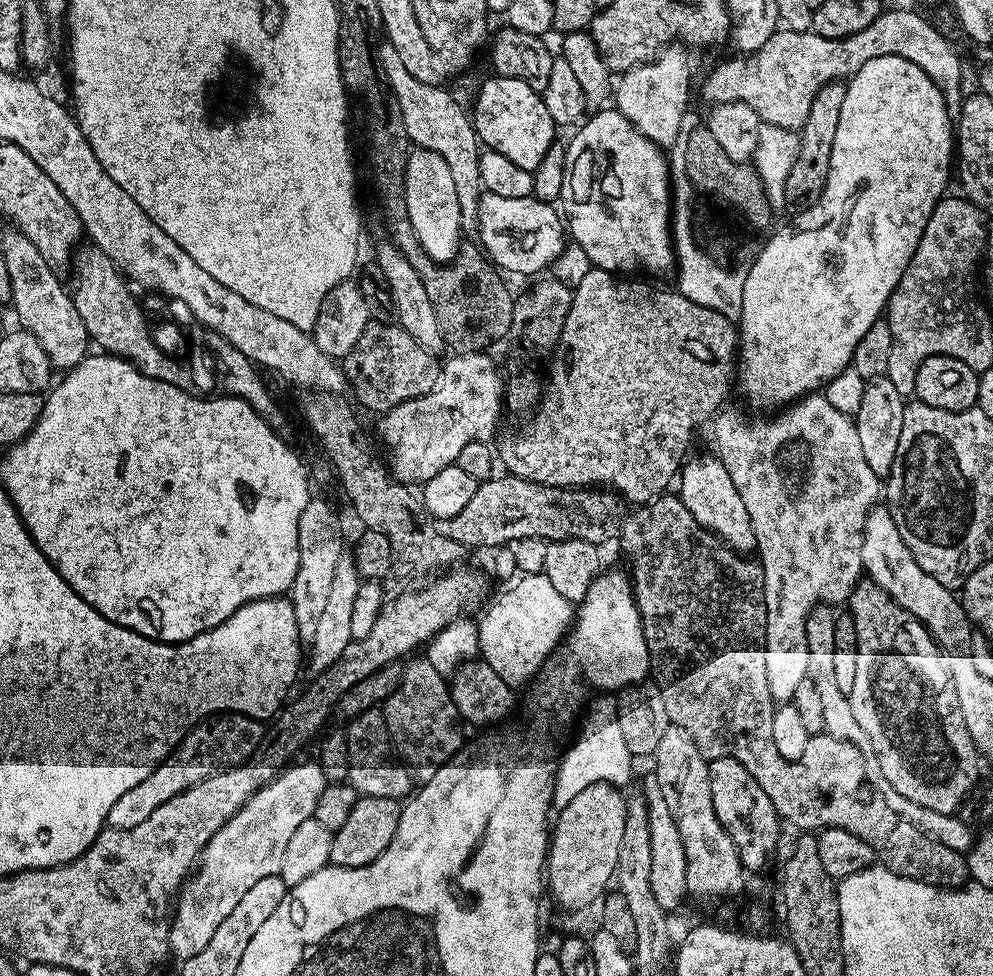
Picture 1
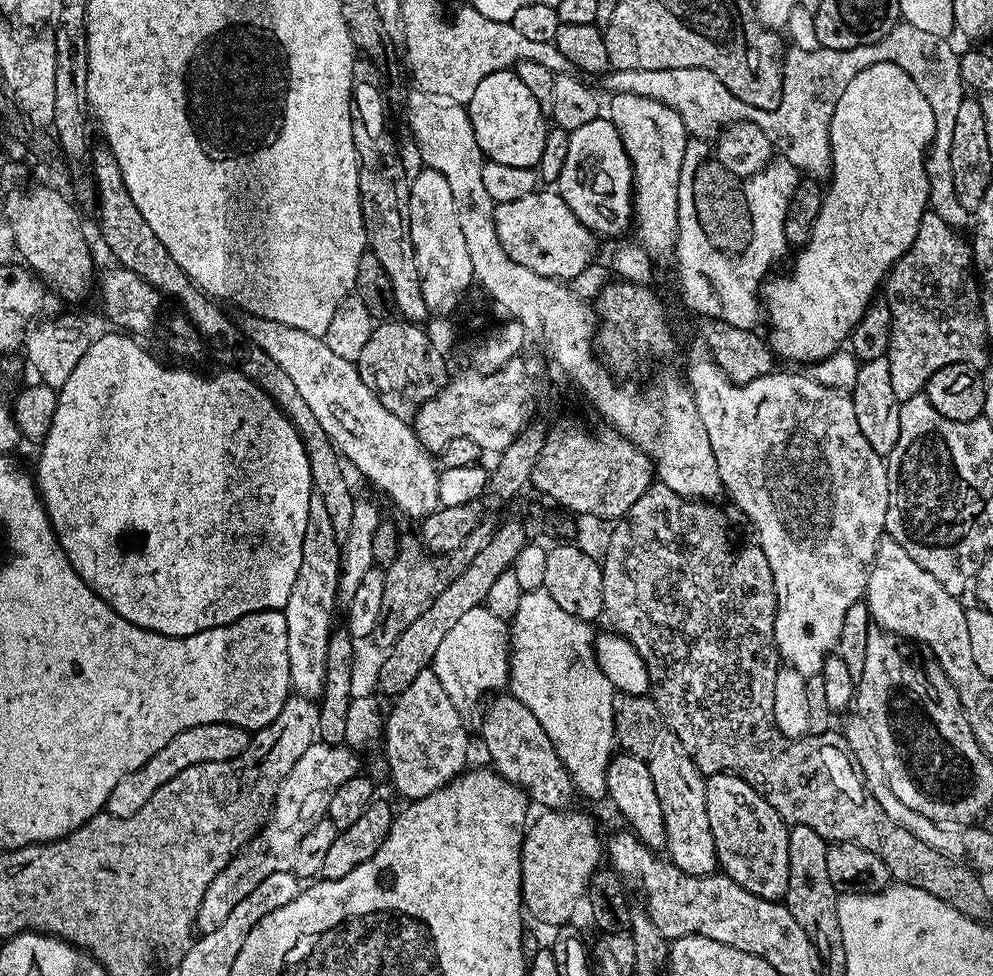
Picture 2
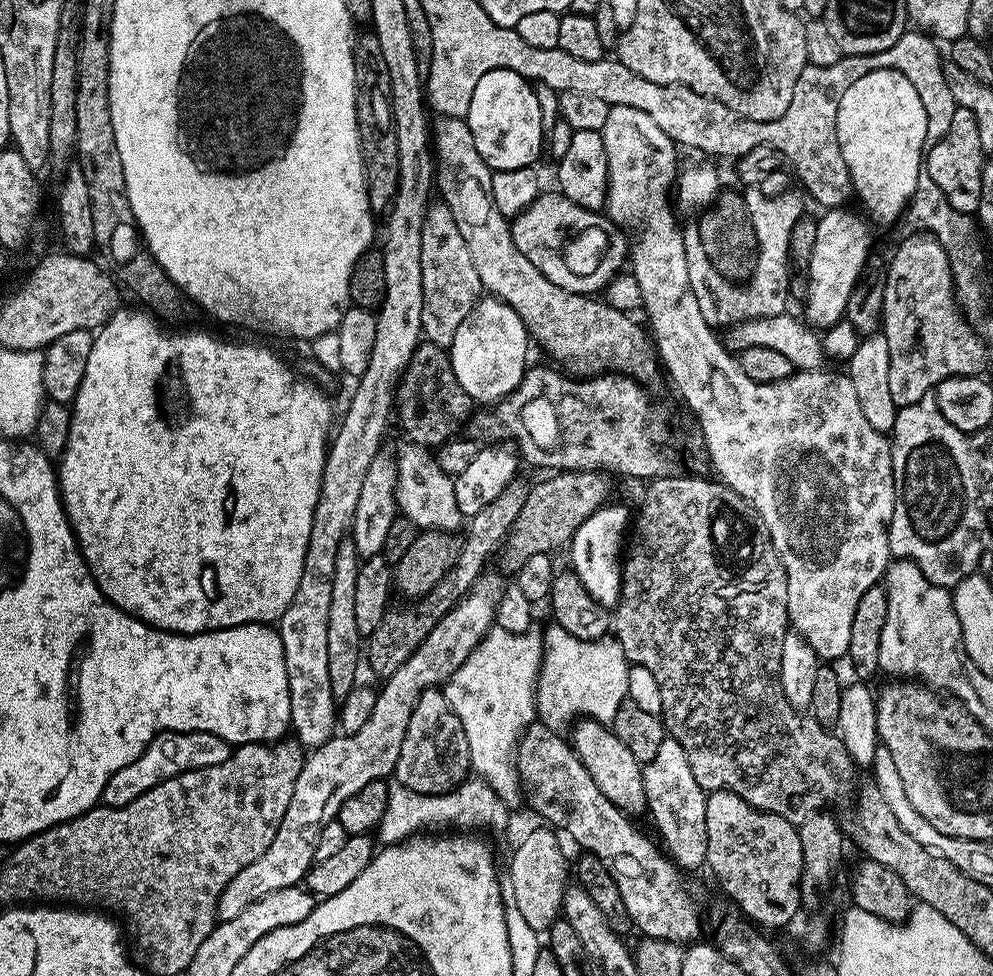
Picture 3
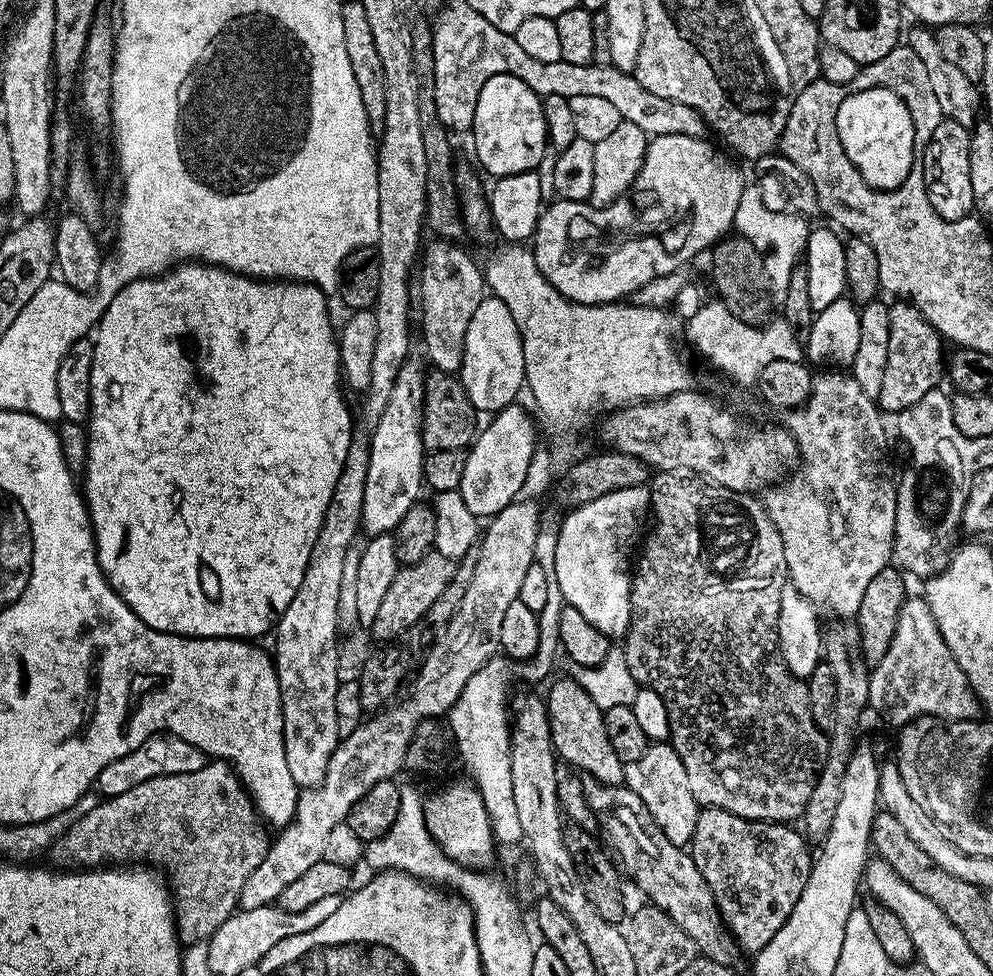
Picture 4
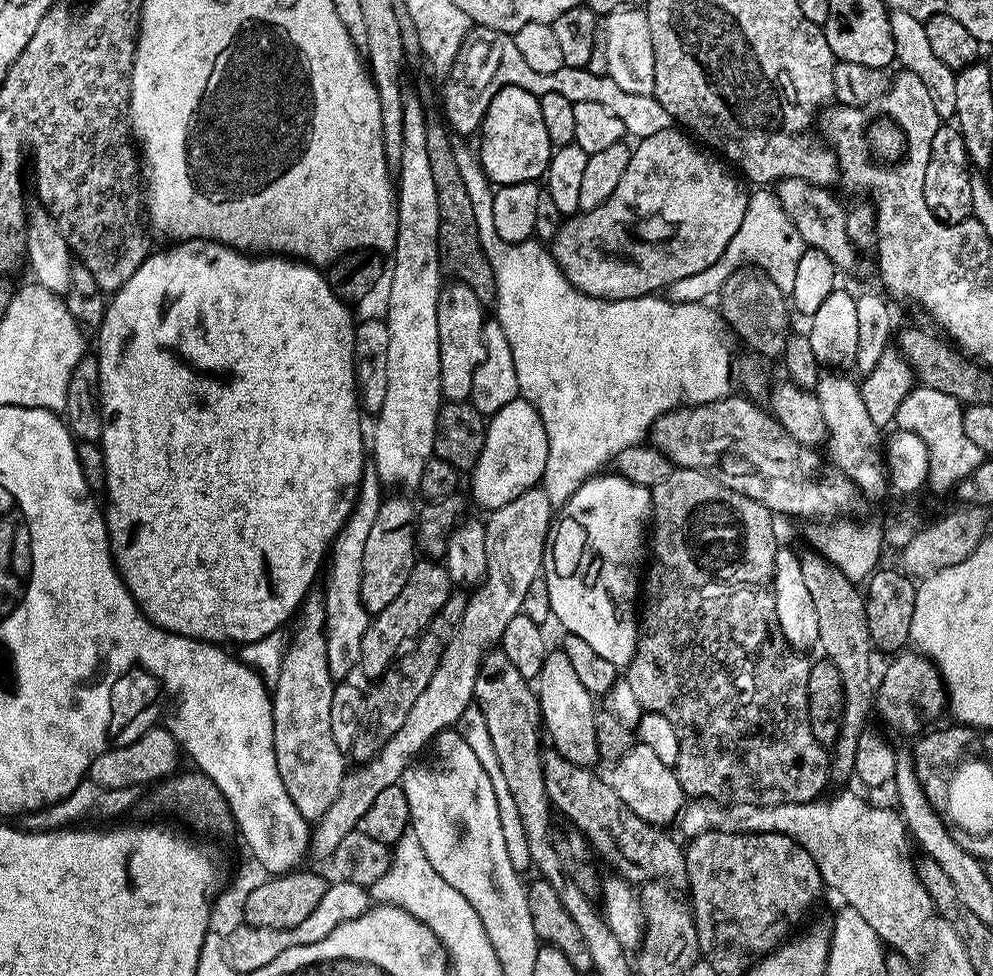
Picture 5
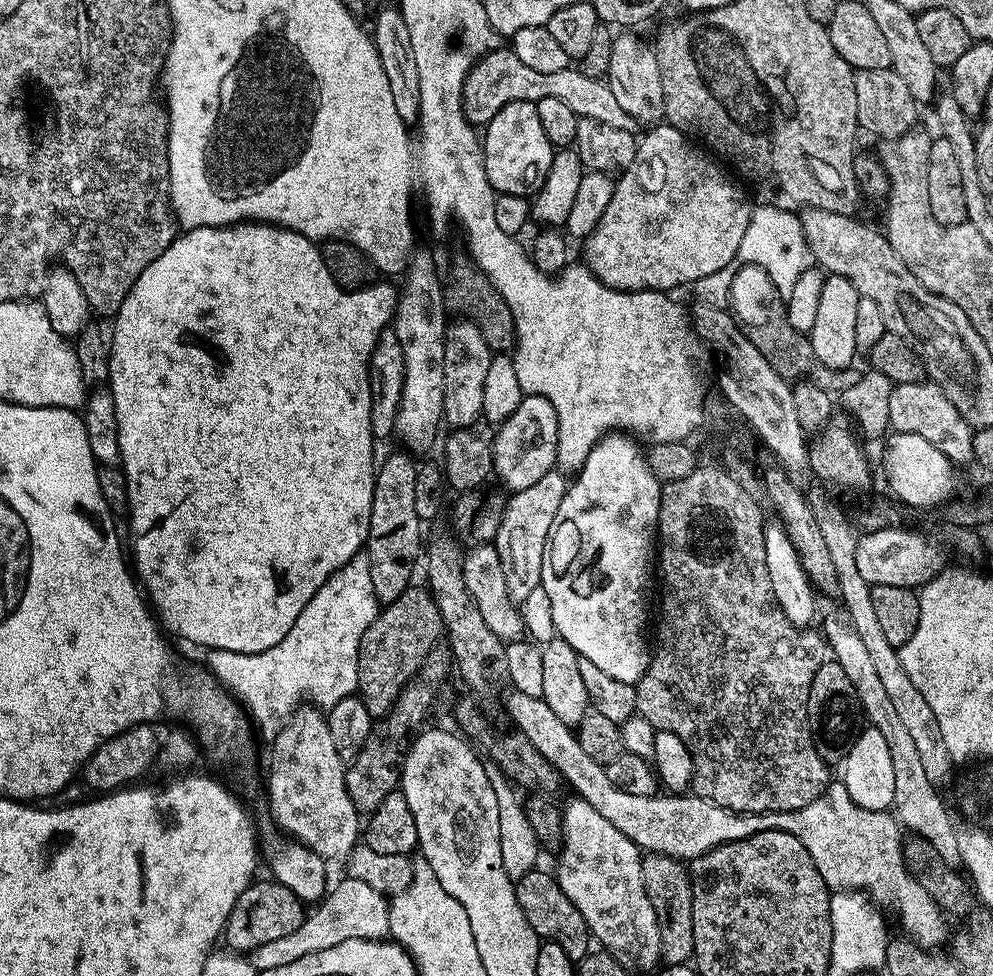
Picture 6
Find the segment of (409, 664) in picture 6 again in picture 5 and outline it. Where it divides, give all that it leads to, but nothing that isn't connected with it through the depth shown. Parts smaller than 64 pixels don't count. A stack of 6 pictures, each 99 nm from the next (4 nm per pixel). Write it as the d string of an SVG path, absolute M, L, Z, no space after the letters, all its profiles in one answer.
M427 558L421 559L413 566L410 578L398 593L398 598L390 603L381 613L373 615L368 621L366 634L362 634L360 655L358 657L359 671L364 671L371 678L379 678L396 663L407 640L412 640L423 633L424 627L431 622L443 603L453 595L454 585L448 577L448 569L443 563L433 562Z

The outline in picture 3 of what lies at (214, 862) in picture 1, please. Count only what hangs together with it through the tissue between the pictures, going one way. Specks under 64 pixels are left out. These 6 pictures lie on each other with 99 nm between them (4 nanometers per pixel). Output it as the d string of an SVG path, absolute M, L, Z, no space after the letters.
M483 571L468 593L430 628L429 636L422 641L410 659L398 667L391 677L383 681L384 689L381 687L377 691L372 716L357 727L360 729L350 733L349 736L333 735L331 740L326 741L322 746L311 749L305 755L302 770L294 782L294 794L290 794L290 806L286 806L286 814L282 818L282 826L278 826L278 834L274 834L274 842L270 842L270 846L266 846L266 854L262 854L262 858L258 858L258 862L250 862L250 866L238 870L238 874L234 874L234 878L230 878L226 890L222 890L220 901L216 907L216 915L220 920L238 918L238 914L242 914L242 910L246 910L246 906L252 906L254 902L258 902L258 898L264 898L266 894L272 894L274 890L297 887L307 877L309 868L316 860L316 843L320 837L322 826L337 819L342 802L346 802L346 798L350 798L350 794L358 794L358 790L362 790L362 786L366 786L366 782L382 780L395 773L398 750L402 750L402 738L406 736L406 726L410 722L410 714L414 710L418 698L425 688L447 681L456 669L463 666L470 653L478 646L488 629L493 626L500 593L505 585L505 577L499 571Z

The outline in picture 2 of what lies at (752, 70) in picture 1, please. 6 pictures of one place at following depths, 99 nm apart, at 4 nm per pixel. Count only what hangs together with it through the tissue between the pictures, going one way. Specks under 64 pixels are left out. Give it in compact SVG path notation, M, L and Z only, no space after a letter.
M867 44L854 46L850 50L830 50L815 48L814 50L798 50L789 47L782 56L784 85L782 98L776 108L762 110L749 108L742 98L730 94L710 70L701 68L679 68L678 70L626 70L625 72L609 71L603 77L609 93L625 92L638 94L642 98L654 98L663 104L669 104L682 118L689 137L712 142L724 129L739 120L750 119L770 138L773 149L783 159L788 160L807 179L824 182L832 174L832 139L830 126L834 118L834 110L838 106L838 98L842 98L846 86L862 70L870 70L872 48Z

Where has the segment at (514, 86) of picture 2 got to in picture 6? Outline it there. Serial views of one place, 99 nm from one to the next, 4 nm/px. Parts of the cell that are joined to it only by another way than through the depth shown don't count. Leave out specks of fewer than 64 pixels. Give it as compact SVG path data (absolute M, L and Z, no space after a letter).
M527 100L502 106L502 110L498 110L498 114L494 114L483 129L482 143L486 178L492 191L501 196L535 197L542 182L546 182L546 174L550 174L550 162L554 155L553 146L542 131L542 121L538 119L535 103Z

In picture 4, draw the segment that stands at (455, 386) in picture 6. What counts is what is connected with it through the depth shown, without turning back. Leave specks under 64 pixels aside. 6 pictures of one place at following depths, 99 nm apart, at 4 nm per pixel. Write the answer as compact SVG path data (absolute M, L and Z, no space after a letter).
M436 238L433 239L433 244L423 249L422 252L422 268L424 264L424 270L421 272L419 271L418 280L420 276L420 294L422 296L422 304L420 306L423 314L424 314L424 348L428 351L428 360L427 363L431 365L435 371L438 372L449 372L451 374L459 373L460 367L463 364L463 342L466 340L466 328L470 324L470 318L474 315L474 310L478 309L478 304L482 302L484 297L486 297L486 276L485 273L482 271L481 265L480 268L478 265L475 264L474 261L471 260L470 257L467 256L466 253L463 252L462 249L459 247L461 246L459 243L456 242L449 242L446 239Z

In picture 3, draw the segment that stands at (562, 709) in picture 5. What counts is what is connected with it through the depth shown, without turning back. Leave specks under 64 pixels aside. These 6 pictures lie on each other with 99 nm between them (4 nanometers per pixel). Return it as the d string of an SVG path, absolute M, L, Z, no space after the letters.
M580 718L571 725L570 743L576 751L576 756L582 762L582 766L594 778L594 786L602 790L614 806L618 806L626 814L632 812L644 812L648 799L644 793L644 774L642 765L630 754L629 748L615 736L607 723L599 720Z

